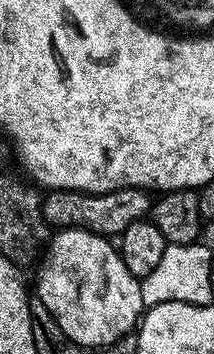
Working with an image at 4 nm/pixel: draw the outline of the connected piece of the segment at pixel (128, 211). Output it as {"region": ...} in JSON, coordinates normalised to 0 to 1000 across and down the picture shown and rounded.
{"region":[[[575,528],[495,545],[393,545],[388,540],[238,534],[192,559],[192,593],[201,596],[201,619],[234,641],[262,641],[271,650],[327,641],[402,647],[430,658],[467,658],[481,669],[547,675],[561,672],[575,653],[593,653],[593,641],[612,641],[612,630],[682,621],[701,610],[720,565],[720,548],[701,537],[654,534],[650,528]]]}

